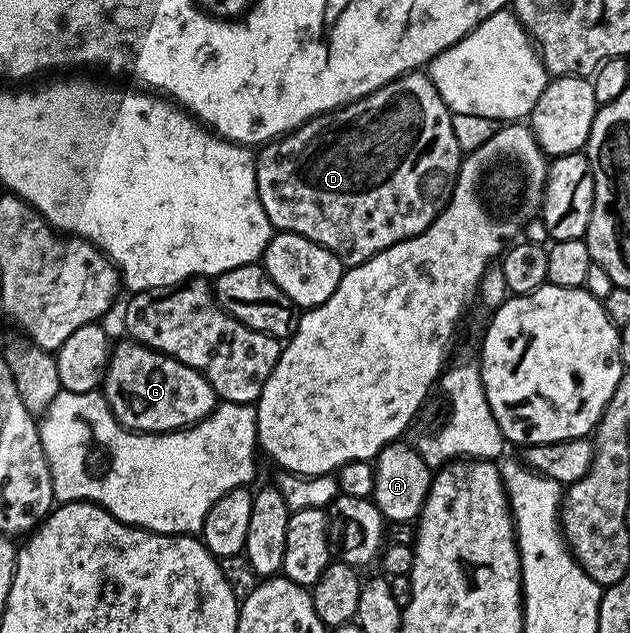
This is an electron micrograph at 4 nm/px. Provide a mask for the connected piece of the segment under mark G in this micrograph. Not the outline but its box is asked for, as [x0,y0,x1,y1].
[102,340,218,434]

